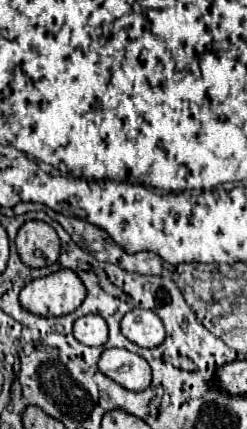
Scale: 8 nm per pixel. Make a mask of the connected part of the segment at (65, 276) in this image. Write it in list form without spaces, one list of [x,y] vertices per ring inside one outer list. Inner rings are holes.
[[[72,270],[28,282],[20,292],[20,306],[36,316],[64,316],[80,308],[86,298],[82,280]]]

